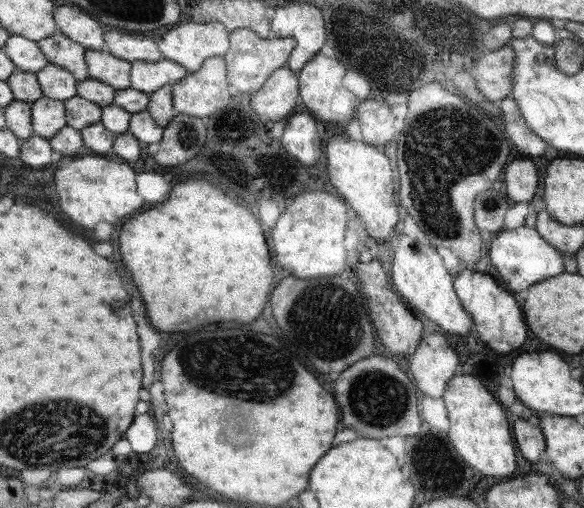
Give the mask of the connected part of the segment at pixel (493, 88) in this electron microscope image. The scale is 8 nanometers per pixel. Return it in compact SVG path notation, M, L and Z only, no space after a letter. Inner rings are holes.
M507 44L499 50L489 51L479 62L473 77L480 90L492 103L497 103L512 92L513 57L516 52Z

